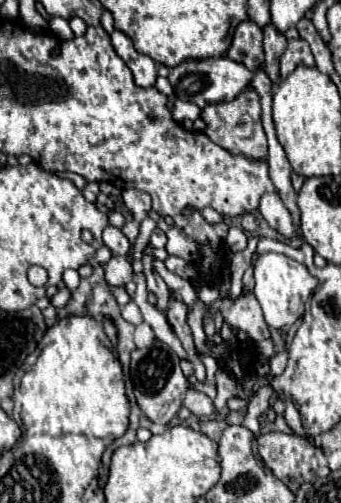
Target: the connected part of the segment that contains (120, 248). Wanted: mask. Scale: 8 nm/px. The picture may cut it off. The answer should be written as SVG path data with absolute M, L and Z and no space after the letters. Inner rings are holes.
M108 226L102 232L102 242L104 242L104 246L108 246L112 250L112 256L126 256L130 250L130 242L122 234L122 230L114 228L114 226Z

